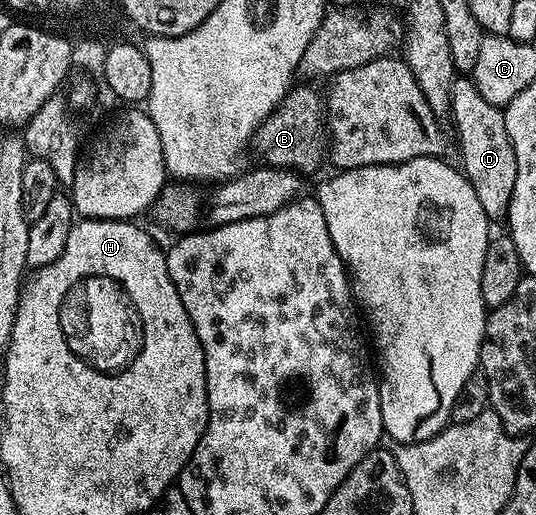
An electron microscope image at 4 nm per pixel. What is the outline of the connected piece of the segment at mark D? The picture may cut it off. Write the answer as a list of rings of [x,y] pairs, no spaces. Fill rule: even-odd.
[[[459,77],[451,85],[450,122],[455,122],[459,134],[459,155],[463,158],[461,170],[466,175],[481,209],[485,209],[488,220],[506,220],[509,201],[513,197],[513,184],[517,181],[517,157],[509,141],[503,111],[489,105],[481,93],[477,93],[474,82],[467,77]]]

